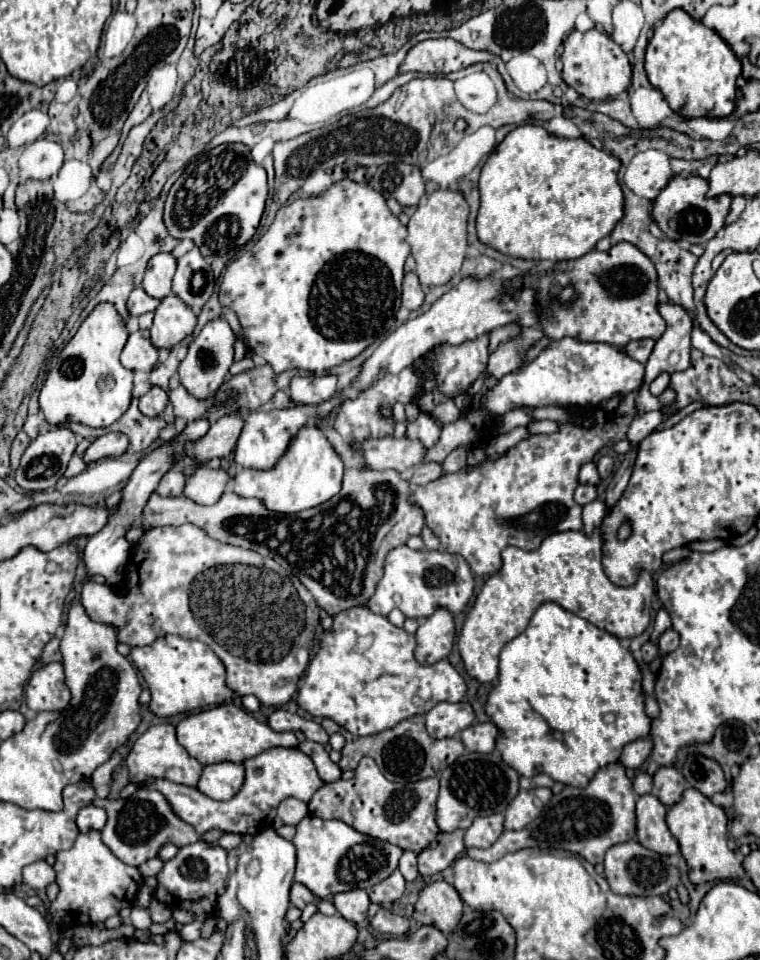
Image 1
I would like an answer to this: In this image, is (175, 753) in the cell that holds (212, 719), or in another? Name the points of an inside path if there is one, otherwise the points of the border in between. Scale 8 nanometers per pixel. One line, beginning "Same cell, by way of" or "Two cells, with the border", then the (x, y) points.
Two cells, with the border (175, 727), (178, 743), (185, 747), (186, 751), (204, 766)

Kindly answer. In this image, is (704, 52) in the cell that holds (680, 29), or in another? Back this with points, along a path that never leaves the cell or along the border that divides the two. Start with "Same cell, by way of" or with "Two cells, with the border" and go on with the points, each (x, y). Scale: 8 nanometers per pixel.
Same cell, by way of (696, 37)

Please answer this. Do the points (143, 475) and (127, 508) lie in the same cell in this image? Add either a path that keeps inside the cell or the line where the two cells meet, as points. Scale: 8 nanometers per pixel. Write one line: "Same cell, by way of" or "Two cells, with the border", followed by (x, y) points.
Same cell, by way of (136, 499)

